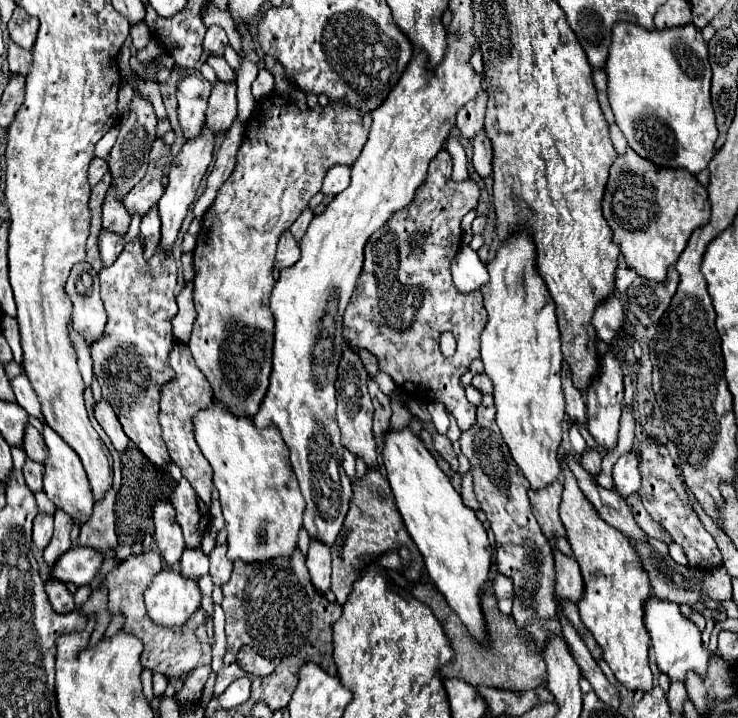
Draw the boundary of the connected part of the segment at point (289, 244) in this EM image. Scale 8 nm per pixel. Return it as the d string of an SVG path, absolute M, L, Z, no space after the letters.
M286 230L280 236L280 244L278 244L278 254L276 254L276 264L274 264L274 276L278 278L280 270L294 266L294 262L300 258L300 242L296 242L292 238L292 232Z

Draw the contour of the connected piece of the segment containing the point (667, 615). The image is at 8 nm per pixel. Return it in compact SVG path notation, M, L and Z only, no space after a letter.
M650 596L644 602L644 628L650 636L650 644L656 654L658 668L670 678L670 680L686 680L686 672L694 670L698 674L706 674L710 652L702 648L700 642L700 630L694 622L682 616L678 604L672 604L668 600L660 600Z

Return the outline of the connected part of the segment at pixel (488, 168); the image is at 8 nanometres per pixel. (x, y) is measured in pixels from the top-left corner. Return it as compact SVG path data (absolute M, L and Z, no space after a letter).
M480 130L474 138L472 138L472 146L474 146L474 156L472 156L472 166L474 170L486 178L492 174L492 144L486 136L484 130Z

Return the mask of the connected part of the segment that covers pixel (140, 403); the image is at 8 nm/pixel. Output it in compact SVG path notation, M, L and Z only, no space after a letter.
M140 238L128 242L112 266L104 266L98 274L102 302L108 312L108 322L102 338L92 342L90 354L94 362L94 374L102 388L102 400L108 402L126 436L134 446L154 464L158 472L166 472L170 456L160 436L158 400L160 388L172 378L168 354L174 346L172 318L178 312L176 306L176 262L172 254L160 258L160 246L150 260L144 258L144 246Z

